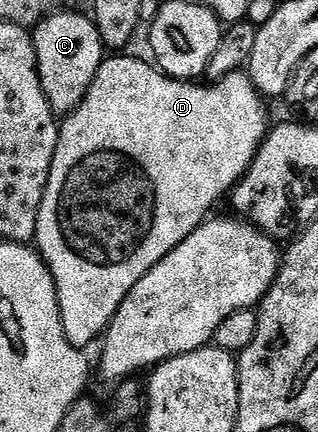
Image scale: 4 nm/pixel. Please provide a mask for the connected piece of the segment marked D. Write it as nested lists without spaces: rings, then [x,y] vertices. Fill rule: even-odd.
[[[124,56],[105,57],[98,68],[94,80],[88,86],[82,104],[72,114],[63,119],[60,126],[60,139],[54,152],[54,164],[50,168],[50,180],[46,184],[46,192],[42,200],[42,208],[38,212],[38,228],[34,239],[35,249],[41,258],[48,263],[48,270],[56,285],[56,295],[60,305],[60,319],[66,340],[75,350],[83,351],[92,341],[99,339],[112,323],[118,308],[126,300],[126,296],[159,262],[166,257],[186,236],[190,236],[213,213],[212,205],[220,197],[227,195],[232,187],[243,178],[244,173],[252,166],[264,137],[268,135],[270,121],[265,99],[262,97],[252,79],[244,72],[233,72],[225,78],[213,81],[212,86],[199,86],[196,80],[171,78],[169,74],[157,68],[151,61],[143,62],[140,58],[120,58]]]

